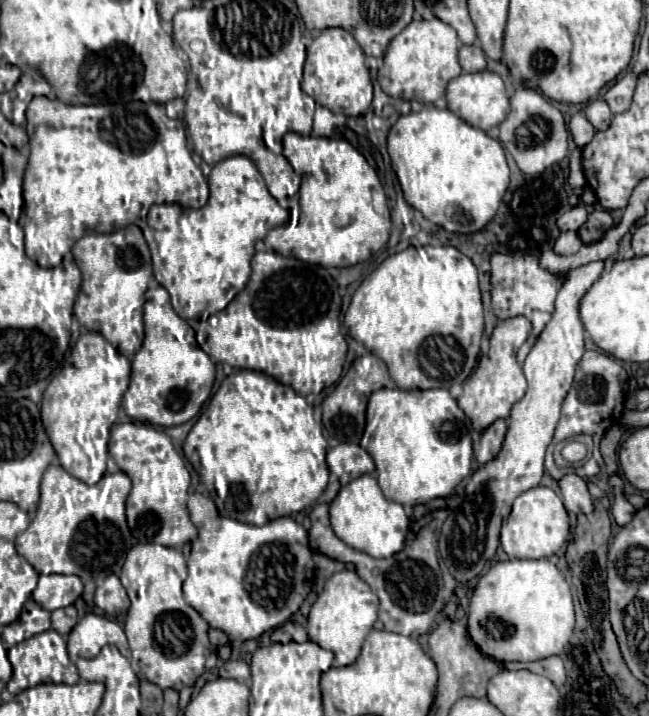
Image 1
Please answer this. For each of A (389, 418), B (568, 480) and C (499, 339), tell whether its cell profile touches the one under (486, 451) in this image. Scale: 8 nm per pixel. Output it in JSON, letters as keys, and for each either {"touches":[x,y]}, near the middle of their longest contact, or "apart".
{"A":{"touches":[472,450]},"B":"apart","C":{"touches":[491,423]}}

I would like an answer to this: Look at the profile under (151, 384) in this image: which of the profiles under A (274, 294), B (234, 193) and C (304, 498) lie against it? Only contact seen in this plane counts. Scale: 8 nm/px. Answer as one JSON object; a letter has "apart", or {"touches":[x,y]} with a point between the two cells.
{"A":{"touches":[200,347]},"B":{"touches":[171,303]},"C":{"touches":[203,405]}}

